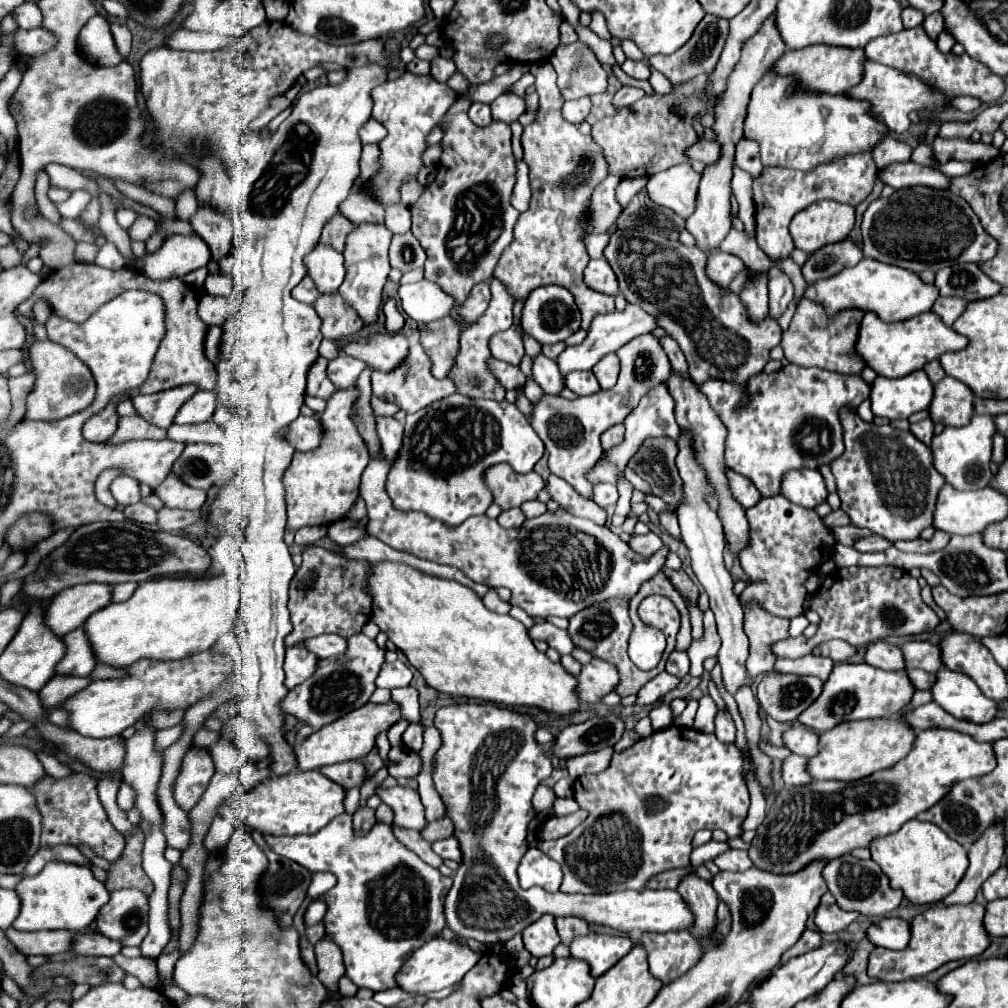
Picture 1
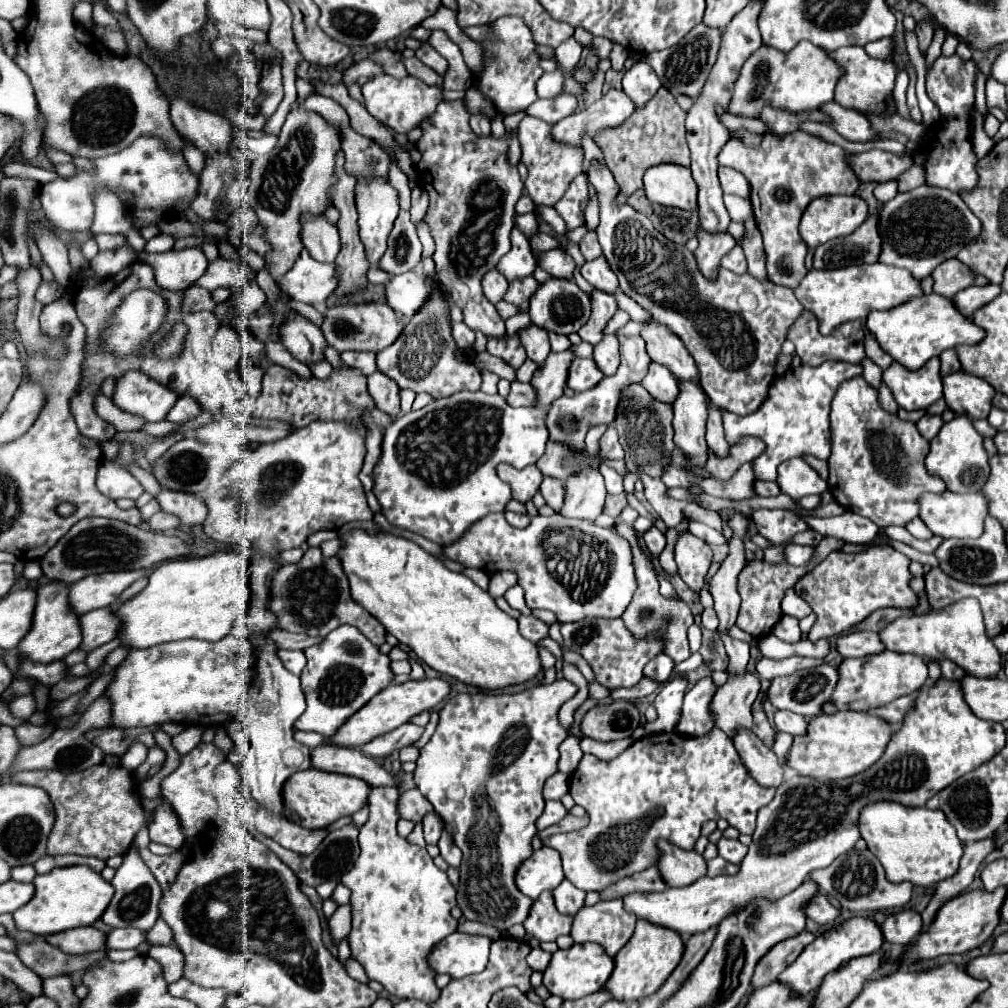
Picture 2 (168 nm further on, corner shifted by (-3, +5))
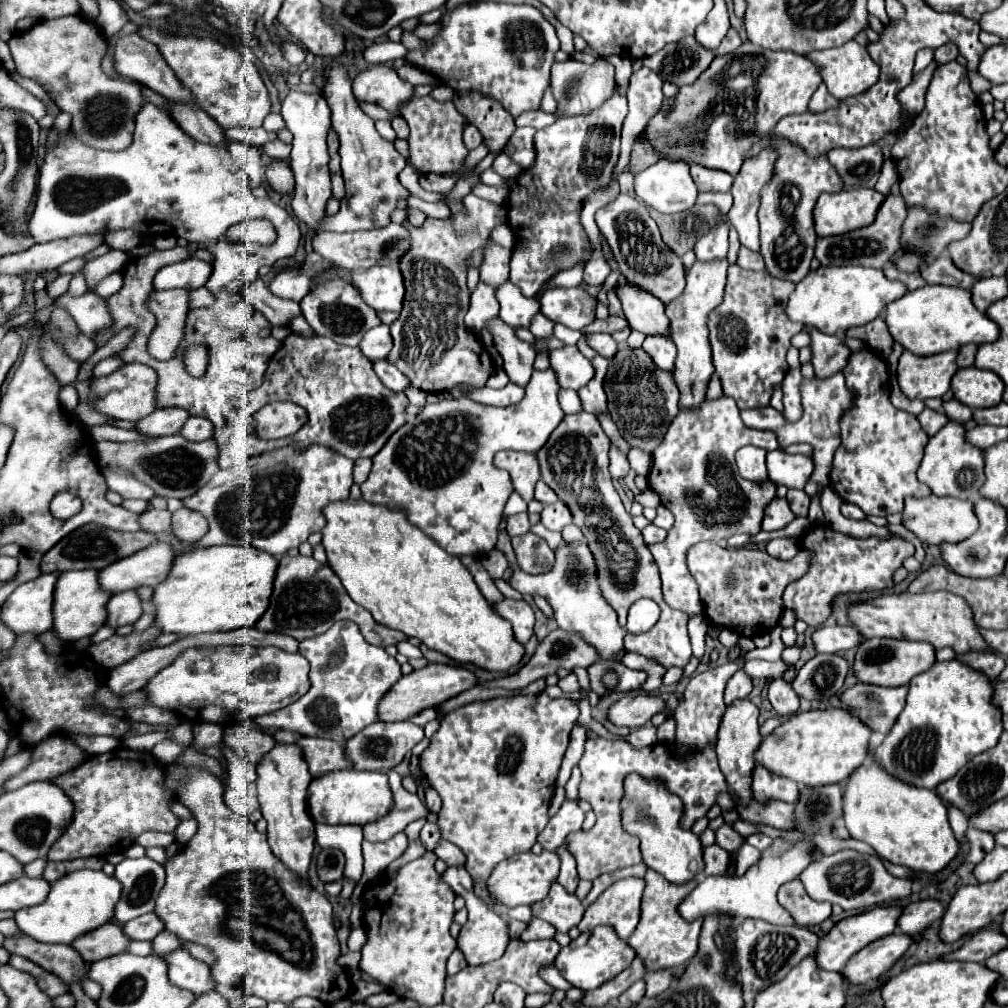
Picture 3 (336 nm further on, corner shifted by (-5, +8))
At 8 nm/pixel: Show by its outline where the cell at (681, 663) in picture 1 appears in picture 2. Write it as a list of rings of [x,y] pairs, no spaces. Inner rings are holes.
[[[658,654],[658,656],[654,656],[654,658],[644,666],[644,676],[656,678],[658,684],[664,684],[664,682],[670,680],[674,666],[676,666],[674,660],[666,658],[666,654]]]

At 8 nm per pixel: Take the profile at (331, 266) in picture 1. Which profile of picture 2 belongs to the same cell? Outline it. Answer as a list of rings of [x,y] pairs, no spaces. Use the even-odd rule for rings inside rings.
[[[302,214],[302,244],[320,262],[334,262],[340,252],[338,228],[324,214]]]

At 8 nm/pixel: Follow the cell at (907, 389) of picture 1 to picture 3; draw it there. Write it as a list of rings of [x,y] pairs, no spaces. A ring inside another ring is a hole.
[[[904,351],[898,361],[898,385],[908,399],[928,399],[928,397],[942,397],[950,389],[950,379],[956,373],[956,351],[944,351],[944,355],[930,355],[928,359],[920,359],[910,351]]]

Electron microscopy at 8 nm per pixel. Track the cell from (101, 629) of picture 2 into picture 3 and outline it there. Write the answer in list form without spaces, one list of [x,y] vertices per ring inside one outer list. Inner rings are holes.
[[[124,591],[120,595],[112,595],[106,605],[106,625],[118,629],[122,625],[134,625],[142,615],[140,599],[134,591]]]

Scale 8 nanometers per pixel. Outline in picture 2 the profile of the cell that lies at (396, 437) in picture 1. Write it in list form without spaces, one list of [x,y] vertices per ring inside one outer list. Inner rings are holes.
[[[376,370],[374,374],[368,376],[368,392],[374,398],[378,410],[384,410],[392,416],[400,414],[400,396],[398,396],[400,388],[392,378]]]

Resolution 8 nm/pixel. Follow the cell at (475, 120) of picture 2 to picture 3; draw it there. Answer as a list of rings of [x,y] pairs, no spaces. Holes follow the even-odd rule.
[[[468,123],[466,129],[464,129],[464,145],[466,145],[468,149],[476,149],[482,141],[484,141],[484,139],[482,139],[480,131],[478,131],[474,125]]]

